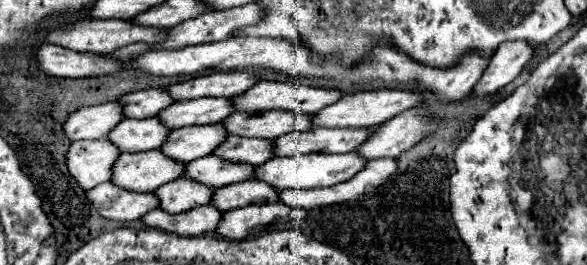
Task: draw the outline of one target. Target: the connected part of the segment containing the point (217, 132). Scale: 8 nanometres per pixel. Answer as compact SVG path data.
M208 125L208 127L180 127L170 131L168 139L160 145L160 151L180 163L190 163L192 159L200 159L212 153L226 137L224 127Z

